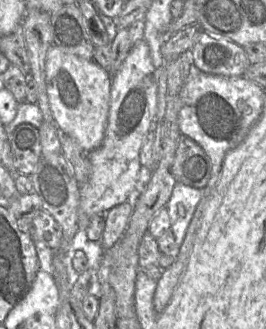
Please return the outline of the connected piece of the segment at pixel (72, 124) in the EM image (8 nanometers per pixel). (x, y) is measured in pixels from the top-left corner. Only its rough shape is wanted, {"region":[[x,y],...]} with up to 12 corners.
{"region":[[52,45],[56,126],[87,152],[104,139],[111,74]]}

